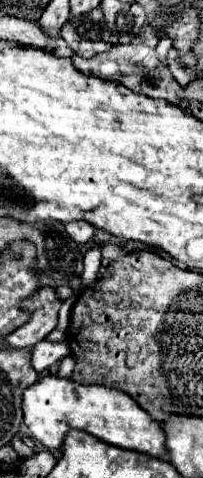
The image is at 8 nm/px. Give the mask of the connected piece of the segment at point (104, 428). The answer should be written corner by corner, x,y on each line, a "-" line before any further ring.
48,374
28,386
24,390
24,424
30,430
30,436
44,444
48,450
60,448
62,438
70,428
84,430
112,446
130,448
138,452
146,452
150,456
164,456
164,432
160,424
150,418
128,394
120,390
110,390
106,386
84,386
74,382
72,378
58,378
56,374

